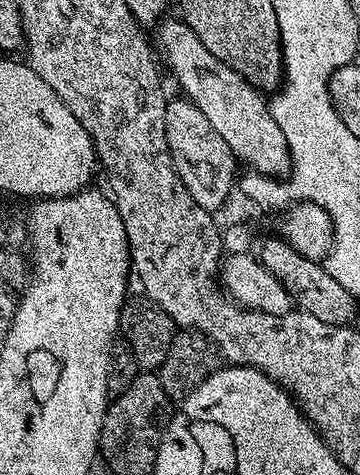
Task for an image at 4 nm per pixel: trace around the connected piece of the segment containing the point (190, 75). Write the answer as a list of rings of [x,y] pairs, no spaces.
[[[162,19],[156,25],[155,31],[157,31],[158,40],[156,43],[159,48],[159,43],[161,43],[161,48],[165,51],[165,60],[169,63],[169,68],[173,71],[178,86],[185,91],[182,93],[195,106],[199,106],[199,110],[203,110],[207,122],[211,122],[211,127],[219,130],[223,142],[227,142],[227,146],[231,146],[234,156],[242,165],[249,164],[245,166],[252,171],[261,172],[264,176],[274,178],[288,173],[291,168],[291,157],[287,138],[283,138],[283,130],[279,130],[279,122],[275,122],[275,118],[269,113],[269,100],[258,89],[251,87],[238,72],[231,70],[231,66],[219,62],[219,58],[215,58],[215,54],[211,54],[211,50],[207,50],[207,46],[203,46],[203,42],[199,42],[199,38],[195,38],[195,34],[185,25],[184,20],[169,19]]]

